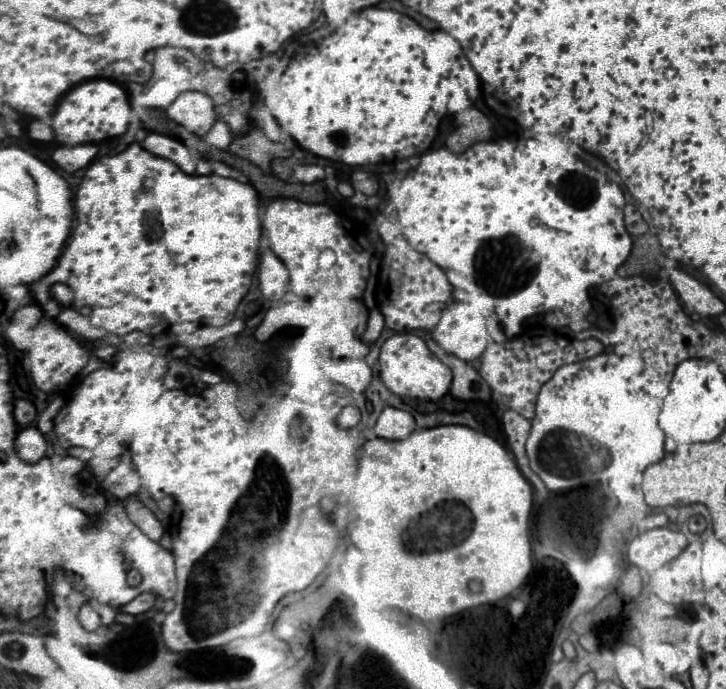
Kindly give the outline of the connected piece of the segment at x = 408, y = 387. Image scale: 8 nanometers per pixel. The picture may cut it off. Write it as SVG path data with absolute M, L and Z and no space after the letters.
M401 332L401 334L393 334L391 338L387 338L381 346L379 364L381 364L381 370L379 370L381 380L397 396L413 396L419 400L423 398L439 400L443 394L447 394L451 380L453 380L451 370L435 354L429 352L425 340L411 332Z

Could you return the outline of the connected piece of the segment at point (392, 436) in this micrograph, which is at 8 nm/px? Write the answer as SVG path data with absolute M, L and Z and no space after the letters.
M385 406L375 424L375 436L387 440L403 440L415 430L413 414Z

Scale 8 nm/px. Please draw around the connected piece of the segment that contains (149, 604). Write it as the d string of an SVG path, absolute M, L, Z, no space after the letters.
M133 600L133 602L129 602L127 606L123 606L121 612L127 612L127 614L137 616L137 614L143 614L143 612L151 610L153 606L155 606L155 600Z

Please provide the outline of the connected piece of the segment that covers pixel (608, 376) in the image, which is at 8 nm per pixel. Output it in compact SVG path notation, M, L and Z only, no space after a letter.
M603 352L595 358L559 368L555 376L543 384L537 398L537 414L527 440L531 470L553 492L589 484L593 478L607 480L613 474L643 472L649 464L655 464L665 456L665 434L659 428L657 412L667 392L669 388L661 376L637 356L617 356L613 352Z

